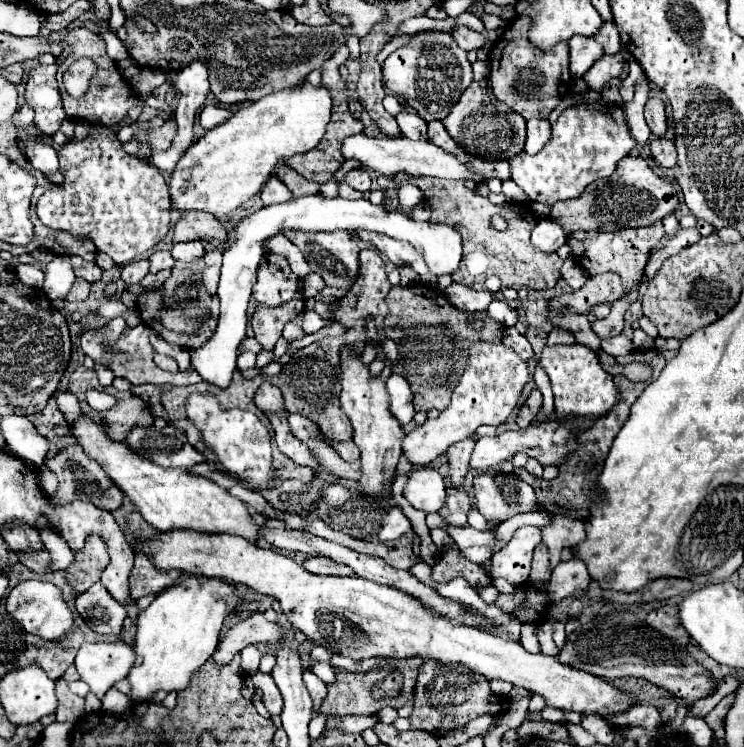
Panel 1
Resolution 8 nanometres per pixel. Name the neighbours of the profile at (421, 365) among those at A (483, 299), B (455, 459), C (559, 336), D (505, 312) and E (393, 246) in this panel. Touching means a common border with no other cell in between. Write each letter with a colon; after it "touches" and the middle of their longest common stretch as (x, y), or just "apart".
A: touches (463, 310)
B: apart
C: apart
D: touches (492, 318)
E: touches (429, 283)

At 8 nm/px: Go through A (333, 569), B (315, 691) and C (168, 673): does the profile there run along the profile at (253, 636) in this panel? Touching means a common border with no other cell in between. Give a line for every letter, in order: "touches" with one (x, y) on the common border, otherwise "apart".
A: apart
B: apart
C: touches (216, 648)

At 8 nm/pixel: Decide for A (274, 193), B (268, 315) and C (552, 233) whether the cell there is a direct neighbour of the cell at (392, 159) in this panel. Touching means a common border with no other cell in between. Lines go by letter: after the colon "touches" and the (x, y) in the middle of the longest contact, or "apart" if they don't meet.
A: apart
B: apart
C: apart

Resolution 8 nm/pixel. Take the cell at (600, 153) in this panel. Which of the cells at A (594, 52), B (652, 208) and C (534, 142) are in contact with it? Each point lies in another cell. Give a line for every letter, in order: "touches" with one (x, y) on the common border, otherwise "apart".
A: apart
B: touches (593, 181)
C: touches (543, 145)

